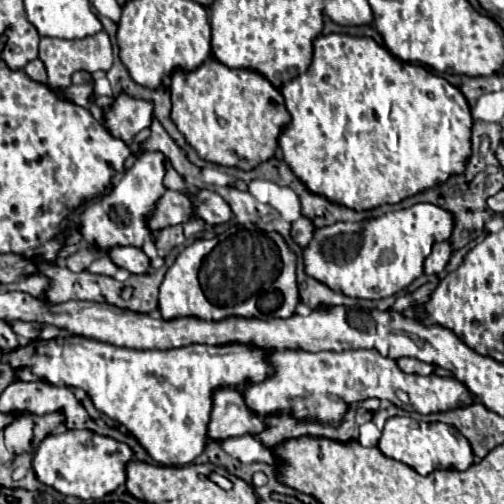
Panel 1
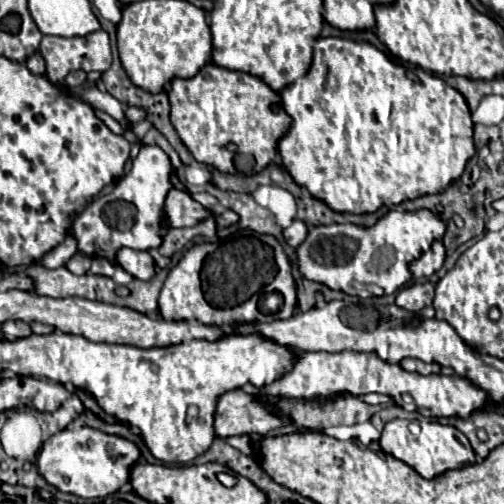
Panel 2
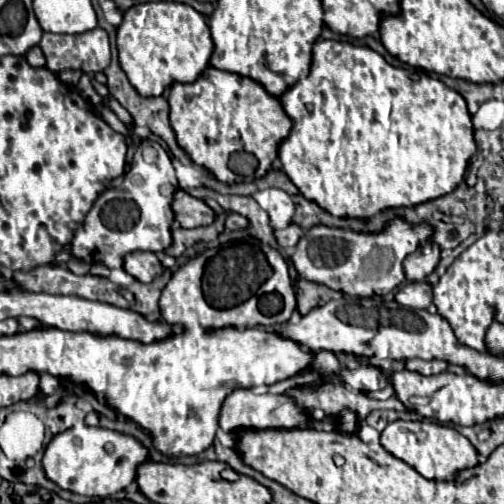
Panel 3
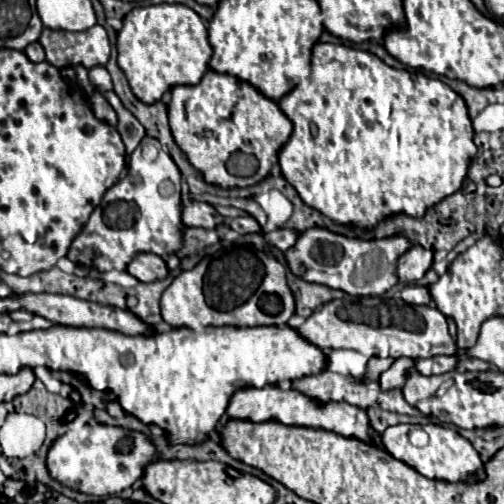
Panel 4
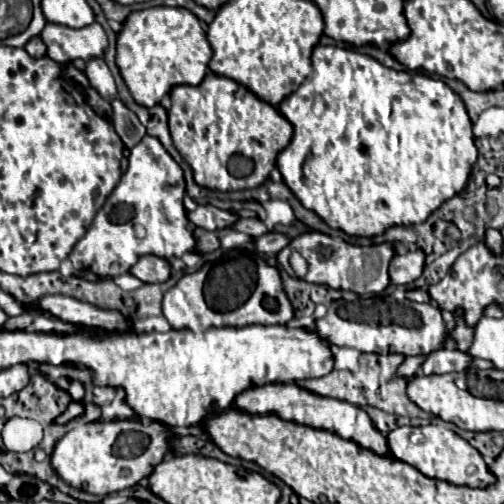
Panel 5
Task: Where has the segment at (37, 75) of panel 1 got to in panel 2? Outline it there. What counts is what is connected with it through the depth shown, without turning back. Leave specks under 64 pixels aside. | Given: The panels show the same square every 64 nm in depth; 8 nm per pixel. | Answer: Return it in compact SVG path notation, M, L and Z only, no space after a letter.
M34 52L34 54L26 60L26 66L28 66L34 74L44 74L44 68L46 68L44 58L40 56L40 52Z

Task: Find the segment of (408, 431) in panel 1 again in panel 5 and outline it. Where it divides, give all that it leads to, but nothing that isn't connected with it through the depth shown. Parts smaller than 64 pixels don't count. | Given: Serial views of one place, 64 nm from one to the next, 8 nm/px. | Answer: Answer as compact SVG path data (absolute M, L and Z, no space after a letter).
M436 424L422 427L398 427L388 434L388 446L390 446L390 452L394 458L414 466L428 478L446 480L450 484L470 486L470 488L486 488L496 482L496 476L490 472L490 468L482 460L480 452L448 428L442 428Z

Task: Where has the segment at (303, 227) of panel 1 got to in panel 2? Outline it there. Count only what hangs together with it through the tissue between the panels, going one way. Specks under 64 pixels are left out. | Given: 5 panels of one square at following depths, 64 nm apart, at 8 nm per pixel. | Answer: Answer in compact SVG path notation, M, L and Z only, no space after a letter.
M294 220L288 228L284 228L284 232L282 232L282 236L284 236L284 240L292 246L292 248L296 248L304 238L306 238L306 234L308 234L308 226L304 224L304 222L300 222L300 220Z

